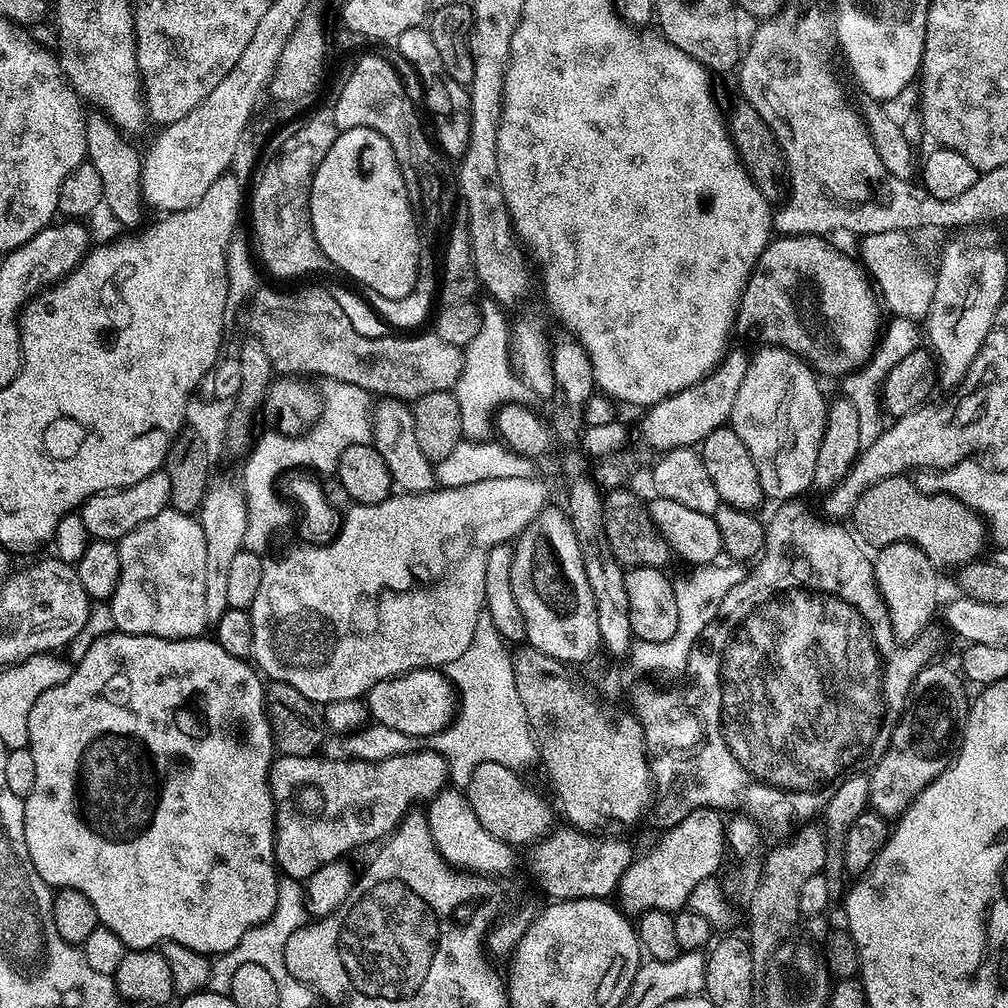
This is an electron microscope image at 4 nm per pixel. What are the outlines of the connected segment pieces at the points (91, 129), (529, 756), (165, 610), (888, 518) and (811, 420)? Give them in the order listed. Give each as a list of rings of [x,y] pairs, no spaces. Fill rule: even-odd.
[[[92,114],[87,117],[86,146],[88,147],[87,163],[98,170],[102,177],[102,190],[104,191],[104,204],[112,211],[112,216],[120,224],[132,228],[144,216],[146,201],[142,190],[140,177],[141,153],[127,144],[125,135],[103,115]],[[96,115],[96,116],[92,116]]]
[[[484,611],[478,618],[470,646],[442,669],[458,697],[456,714],[448,727],[425,740],[423,736],[402,734],[390,730],[390,726],[370,722],[357,729],[329,735],[324,741],[322,754],[331,760],[382,761],[394,755],[418,752],[427,744],[448,763],[450,784],[456,790],[470,786],[471,775],[484,762],[496,762],[515,770],[528,768],[532,763],[535,765],[538,760],[536,743],[526,722],[522,698],[518,698],[512,658],[509,645],[498,634],[490,614]]]
[[[171,506],[162,514],[154,514],[150,522],[134,526],[130,534],[118,541],[120,549],[120,577],[110,605],[117,632],[131,636],[157,636],[167,640],[191,640],[209,631],[210,621],[206,612],[206,535],[195,515],[179,512]]]
[[[904,474],[891,476],[868,488],[860,496],[851,519],[856,520],[855,531],[865,545],[876,544],[877,549],[882,549],[890,543],[912,543],[928,555],[937,570],[966,569],[985,555],[984,543],[990,540],[989,525],[979,513],[953,496],[941,492],[931,496],[918,490],[915,479]]]
[[[775,346],[761,347],[761,352],[751,359],[738,390],[738,398],[734,398],[734,410],[730,426],[746,442],[746,450],[750,450],[750,458],[754,458],[754,466],[758,466],[758,482],[762,482],[762,490],[769,501],[792,502],[803,494],[807,488],[813,487],[814,462],[818,462],[818,446],[822,442],[822,434],[828,417],[829,401],[824,400],[824,392],[820,389],[817,373],[795,352]]]

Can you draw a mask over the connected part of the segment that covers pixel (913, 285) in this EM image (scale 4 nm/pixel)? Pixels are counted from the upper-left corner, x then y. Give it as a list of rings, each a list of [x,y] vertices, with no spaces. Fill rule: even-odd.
[[[882,231],[861,237],[860,257],[863,267],[873,280],[881,301],[889,310],[902,318],[925,319],[933,302],[936,287],[936,275],[917,259],[918,252],[913,235],[904,231]],[[877,284],[877,285],[876,285]]]

